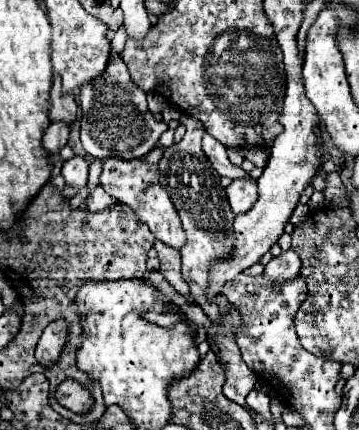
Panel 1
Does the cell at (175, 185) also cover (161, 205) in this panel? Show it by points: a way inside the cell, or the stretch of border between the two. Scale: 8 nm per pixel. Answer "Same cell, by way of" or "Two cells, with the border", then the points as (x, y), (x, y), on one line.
Two cells, with the border (158, 165), (160, 183), (168, 192), (168, 195), (170, 195), (170, 199), (176, 211), (178, 211), (186, 234), (186, 244), (180, 251)

